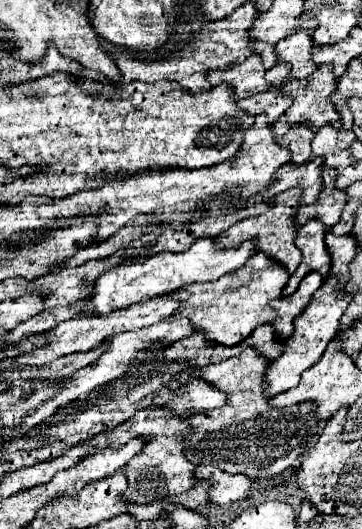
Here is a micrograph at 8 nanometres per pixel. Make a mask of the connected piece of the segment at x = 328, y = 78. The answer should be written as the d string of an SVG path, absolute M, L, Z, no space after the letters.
M320 65L316 73L312 73L304 81L290 79L282 89L294 99L292 107L286 111L288 123L294 125L300 121L308 121L308 125L312 127L330 123L336 129L342 129L340 113L336 113L336 107L332 105L332 93L336 91L332 65Z

